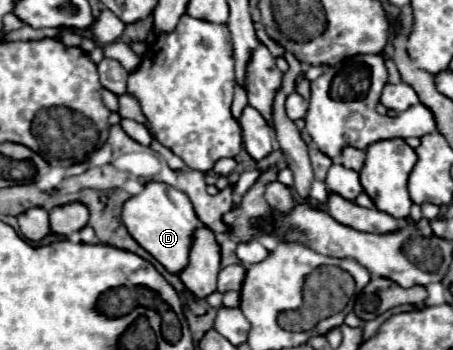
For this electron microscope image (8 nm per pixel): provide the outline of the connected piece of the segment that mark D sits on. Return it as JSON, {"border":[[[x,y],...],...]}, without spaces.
{"border":[[[146,182],[144,190],[124,202],[122,222],[126,224],[130,236],[150,252],[168,272],[178,274],[188,264],[188,250],[192,242],[192,232],[198,228],[200,220],[194,214],[192,202],[180,190],[166,186],[162,182]]]}

